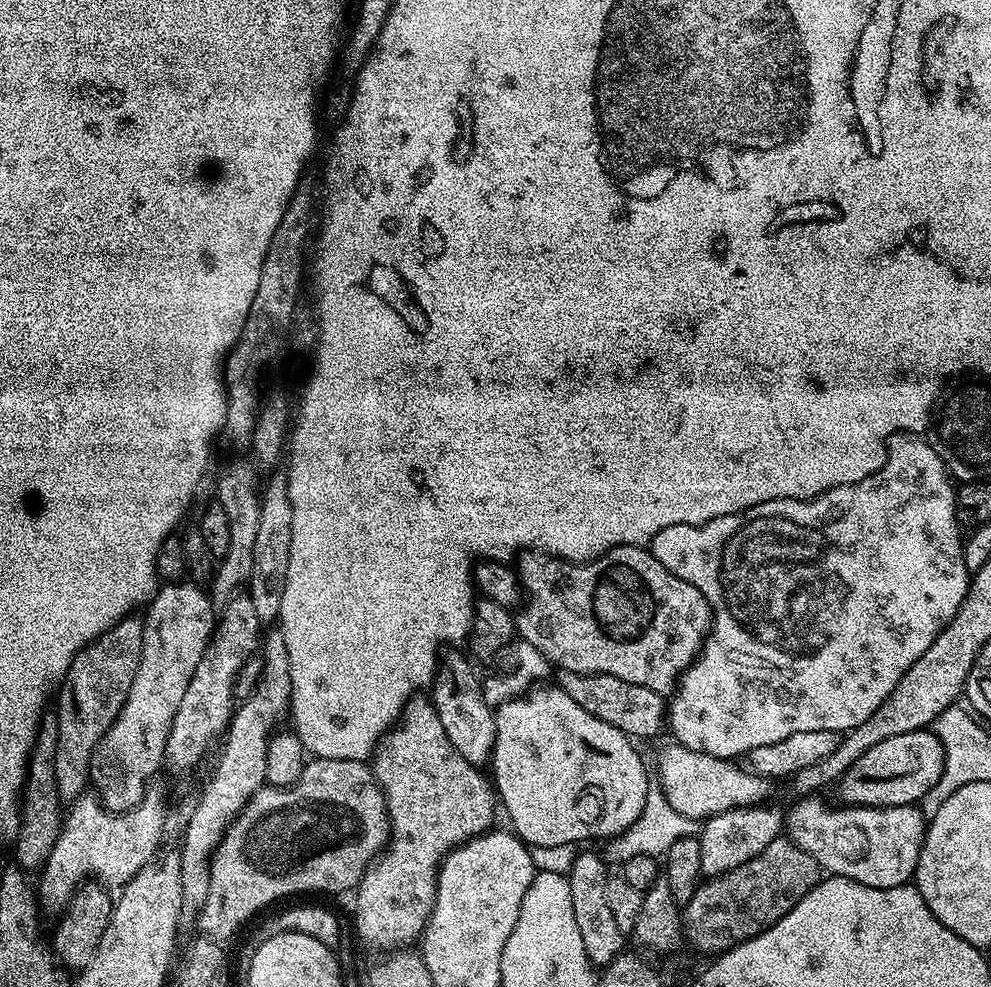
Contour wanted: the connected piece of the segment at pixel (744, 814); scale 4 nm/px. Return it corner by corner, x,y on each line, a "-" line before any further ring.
764,807
731,808
703,821
698,839
702,846
702,873
705,877
723,876
725,872
762,854
762,850
766,850
770,842
777,840
786,824
785,813
776,808

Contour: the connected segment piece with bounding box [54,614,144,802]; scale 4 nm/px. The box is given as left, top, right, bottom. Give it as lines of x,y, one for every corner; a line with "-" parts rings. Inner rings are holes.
129,614
124,617
124,619
119,620
113,628
106,630
97,640
91,640
82,649
79,654
74,657
70,662
68,667
68,673
64,675
63,680
60,681
58,685
58,695
55,697
56,700
56,717
54,717
54,723
56,725
56,745
54,746
54,782
56,783
56,789
60,795
61,801
64,802
75,802
80,799
81,796
85,795
86,788
84,788
84,783
87,785
90,780
90,765
92,763
92,754
96,750
96,745
100,743
100,739
107,734
110,730
110,726
115,720
120,717
120,711
122,706
126,702
126,694
130,694
130,686
134,682
134,674
138,670
138,662
140,661
140,654
142,648
142,634
144,633
144,621
136,614

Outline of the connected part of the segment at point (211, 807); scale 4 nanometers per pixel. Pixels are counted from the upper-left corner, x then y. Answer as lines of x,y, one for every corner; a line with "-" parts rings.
273,632
263,637
264,665
260,668
257,688
239,701
228,731
223,737
224,753
212,772
212,781
202,788
201,801
194,816
189,818
188,829
180,842
180,877
182,878
183,904
185,915
195,915
204,904
209,890
209,870
216,845
224,836
224,831
243,808
245,802
259,788
266,784
266,746
272,733
277,731
283,716
287,717
292,703
292,679
290,678
290,658
286,654
286,638
283,632

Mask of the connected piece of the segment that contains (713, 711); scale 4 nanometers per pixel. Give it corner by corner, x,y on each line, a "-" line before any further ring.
897,432
891,436
883,466
857,484
831,488
811,500
771,500
745,512
707,520
704,524
679,524
658,530
650,542
654,558
658,558
670,574
698,586
712,607
712,631
704,641
704,650
680,677
666,708
666,724
676,735
675,743
681,748
731,760
743,757
758,746
782,742
782,738
790,738
790,734
802,734
802,730
830,730
843,734
862,726
862,722
890,698
902,674
930,650
934,638
938,638
954,614
958,614
958,606
962,606
970,583
964,541
960,523
956,521
956,488
948,467
923,435
910,432

